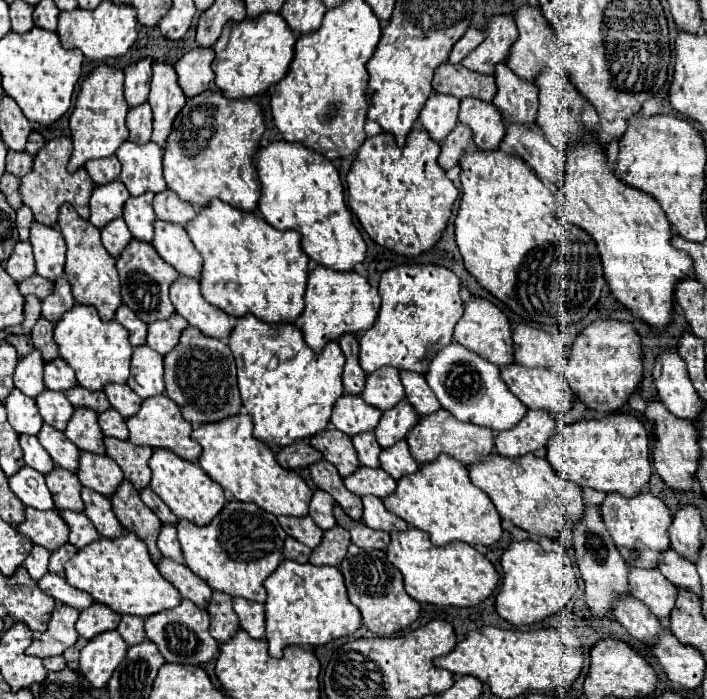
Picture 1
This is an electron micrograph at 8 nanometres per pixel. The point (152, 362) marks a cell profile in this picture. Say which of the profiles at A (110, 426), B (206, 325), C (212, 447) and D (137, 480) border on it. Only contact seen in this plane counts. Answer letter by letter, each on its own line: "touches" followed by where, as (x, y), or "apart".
A: apart
B: apart
C: apart
D: apart

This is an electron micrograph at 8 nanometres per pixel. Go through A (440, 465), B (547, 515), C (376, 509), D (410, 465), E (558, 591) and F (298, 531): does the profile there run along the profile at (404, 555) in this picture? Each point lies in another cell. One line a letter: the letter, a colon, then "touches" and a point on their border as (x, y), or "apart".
A: touches (436, 544)
B: apart
C: touches (399, 531)
D: apart
E: touches (498, 586)
F: apart

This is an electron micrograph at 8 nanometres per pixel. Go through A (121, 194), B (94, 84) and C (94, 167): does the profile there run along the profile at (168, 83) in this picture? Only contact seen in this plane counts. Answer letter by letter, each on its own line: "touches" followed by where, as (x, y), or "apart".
A: apart
B: apart
C: apart

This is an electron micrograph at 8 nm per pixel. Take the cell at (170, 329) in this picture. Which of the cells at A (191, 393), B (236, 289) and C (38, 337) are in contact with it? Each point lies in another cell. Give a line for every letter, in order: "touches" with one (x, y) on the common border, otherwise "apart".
A: touches (178, 342)
B: apart
C: apart

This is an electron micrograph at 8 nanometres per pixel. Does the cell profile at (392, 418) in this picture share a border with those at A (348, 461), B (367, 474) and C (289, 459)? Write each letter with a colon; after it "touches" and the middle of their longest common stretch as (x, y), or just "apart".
A: apart
B: apart
C: apart

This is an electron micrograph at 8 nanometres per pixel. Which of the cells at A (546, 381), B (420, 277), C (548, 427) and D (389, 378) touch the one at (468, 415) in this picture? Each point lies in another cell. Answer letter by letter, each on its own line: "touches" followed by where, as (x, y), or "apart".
A: touches (511, 391)
B: touches (428, 362)
C: touches (515, 425)
D: apart

